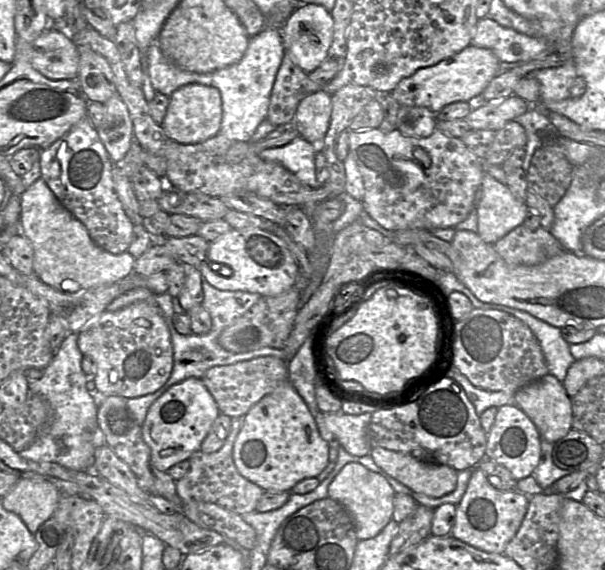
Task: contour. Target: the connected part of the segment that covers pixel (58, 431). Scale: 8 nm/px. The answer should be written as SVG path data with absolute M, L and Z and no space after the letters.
M71 333L56 351L39 380L28 380L30 392L43 395L53 409L50 425L45 425L34 442L19 452L26 459L57 463L71 470L95 473L98 405L87 389L87 374L82 370L84 355L78 347L78 333Z

